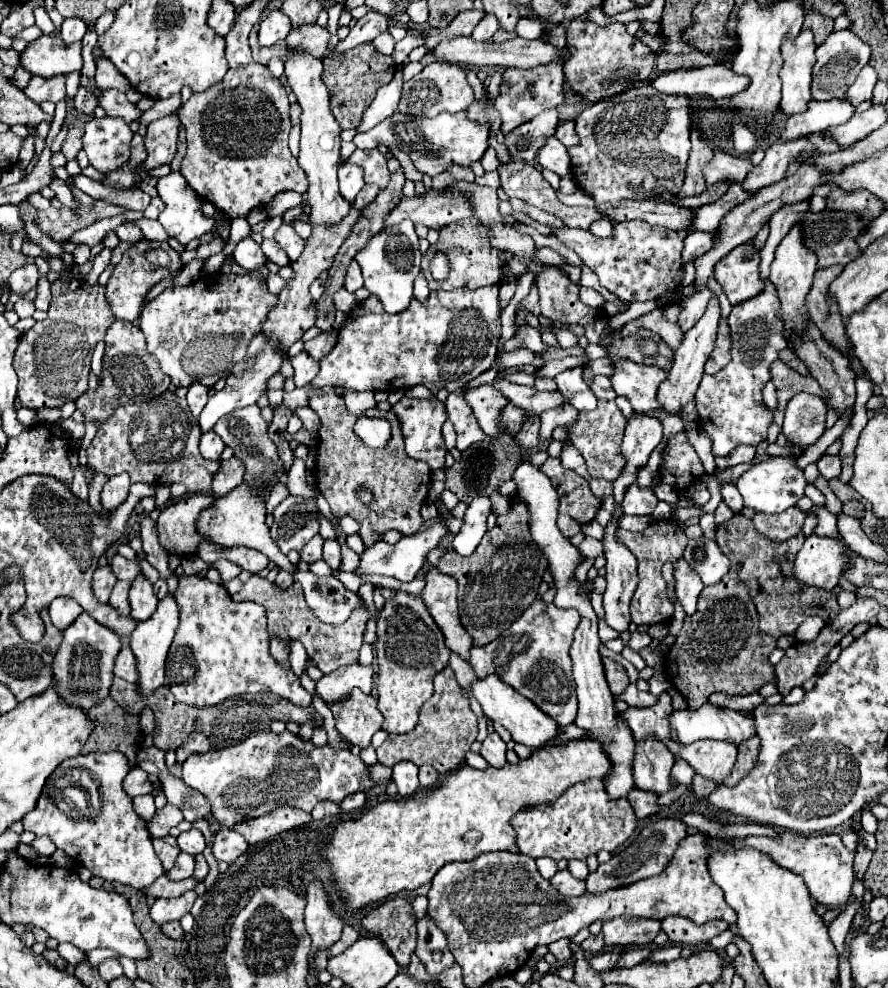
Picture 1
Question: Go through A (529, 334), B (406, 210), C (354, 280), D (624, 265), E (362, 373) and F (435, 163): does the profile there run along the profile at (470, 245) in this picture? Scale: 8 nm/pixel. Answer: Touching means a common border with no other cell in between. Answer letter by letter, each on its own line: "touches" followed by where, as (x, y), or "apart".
A: apart
B: touches (456, 221)
C: apart
D: apart
E: touches (464, 287)
F: apart

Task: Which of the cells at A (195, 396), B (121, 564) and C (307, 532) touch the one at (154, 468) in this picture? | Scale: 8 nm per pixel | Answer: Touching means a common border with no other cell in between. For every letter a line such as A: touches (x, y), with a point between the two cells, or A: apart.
A: touches (189, 409)
B: apart
C: apart

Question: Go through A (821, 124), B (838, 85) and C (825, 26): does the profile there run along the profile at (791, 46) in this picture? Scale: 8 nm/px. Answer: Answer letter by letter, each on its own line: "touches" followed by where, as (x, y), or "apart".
A: touches (803, 111)
B: touches (811, 72)
C: touches (812, 34)

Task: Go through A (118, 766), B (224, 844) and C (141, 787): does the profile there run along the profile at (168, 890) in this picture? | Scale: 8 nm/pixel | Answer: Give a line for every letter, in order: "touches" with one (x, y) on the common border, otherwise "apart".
A: touches (153, 881)
B: apart
C: apart

